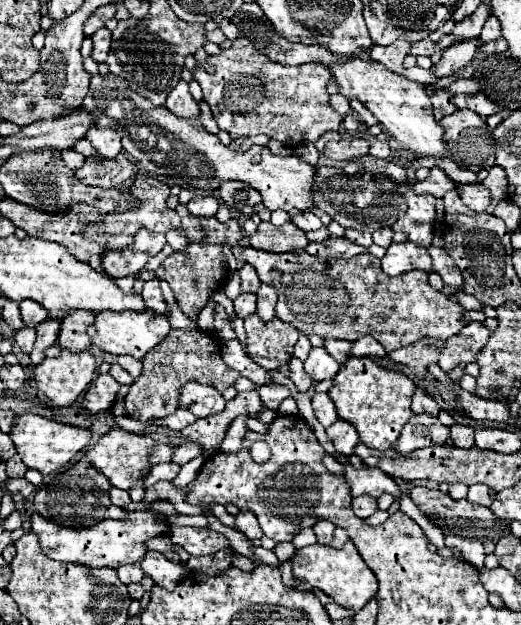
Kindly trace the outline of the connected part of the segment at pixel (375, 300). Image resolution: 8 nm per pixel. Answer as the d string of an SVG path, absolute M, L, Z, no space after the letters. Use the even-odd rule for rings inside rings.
M243 248L239 252L239 258L249 262L257 274L259 280L265 284L271 284L279 292L279 302L275 306L277 318L293 324L301 334L317 334L321 338L335 338L335 340L359 340L365 334L371 334L377 342L385 346L387 352L393 352L397 348L409 346L415 340L423 336L435 336L441 340L451 338L457 334L465 322L461 318L463 308L447 298L443 292L437 292L427 282L427 272L411 270L399 276L387 276L381 270L379 258L373 254L357 254L353 258L317 258L307 254L305 250L297 252L285 252L285 254L269 254L255 248Z

